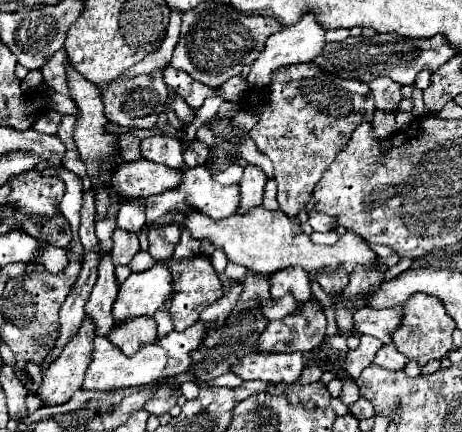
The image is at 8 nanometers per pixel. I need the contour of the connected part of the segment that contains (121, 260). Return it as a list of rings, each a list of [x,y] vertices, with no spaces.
[[[115,229],[113,233],[113,249],[111,249],[111,257],[113,257],[113,265],[127,265],[133,255],[139,251],[139,239],[135,233],[127,233],[123,229]]]

